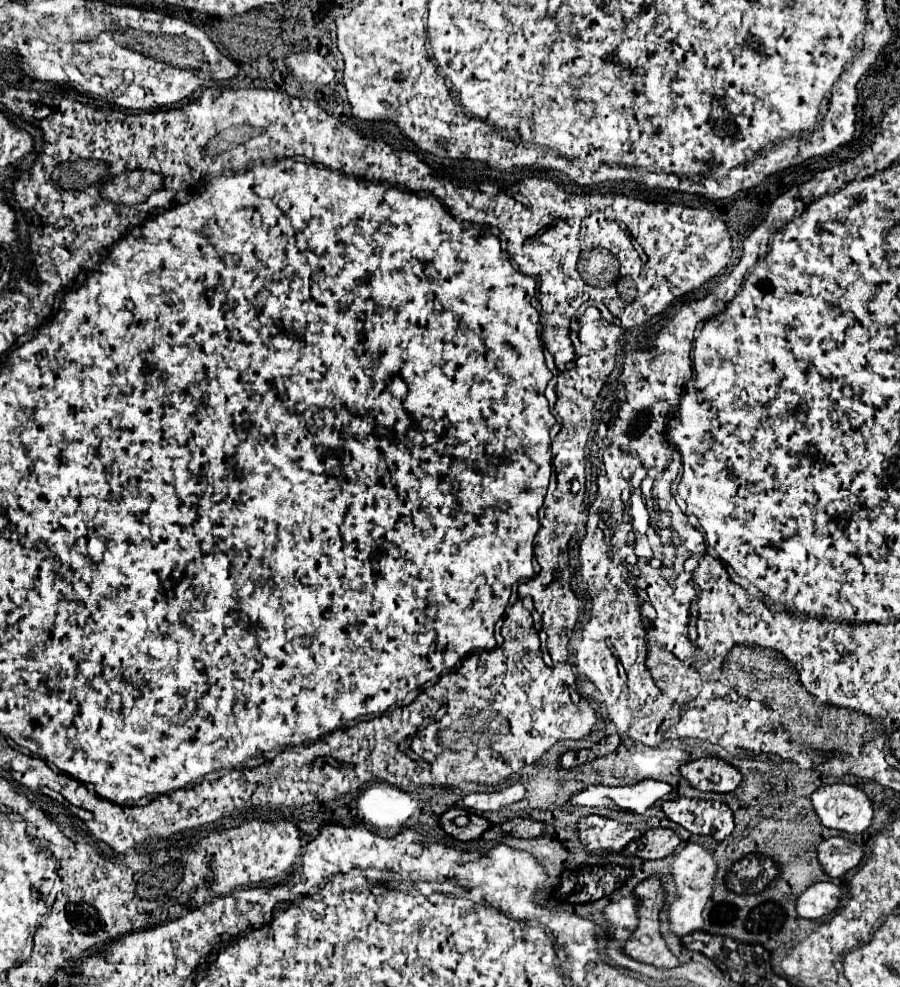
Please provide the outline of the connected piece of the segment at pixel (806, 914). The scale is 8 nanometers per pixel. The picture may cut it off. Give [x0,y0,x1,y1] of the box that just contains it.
[795,882,841,920]

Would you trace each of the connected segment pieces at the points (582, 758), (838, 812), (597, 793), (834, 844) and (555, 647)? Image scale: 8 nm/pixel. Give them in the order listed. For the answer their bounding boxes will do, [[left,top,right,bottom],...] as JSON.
[[561,750,595,770],[809,786,871,834],[569,780,671,814],[817,836,861,878],[531,572,579,662]]

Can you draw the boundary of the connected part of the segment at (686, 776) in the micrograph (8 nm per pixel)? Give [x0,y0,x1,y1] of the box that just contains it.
[679,758,741,792]

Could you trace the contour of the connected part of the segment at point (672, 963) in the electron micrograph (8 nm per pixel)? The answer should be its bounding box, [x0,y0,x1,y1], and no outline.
[623,876,679,968]

